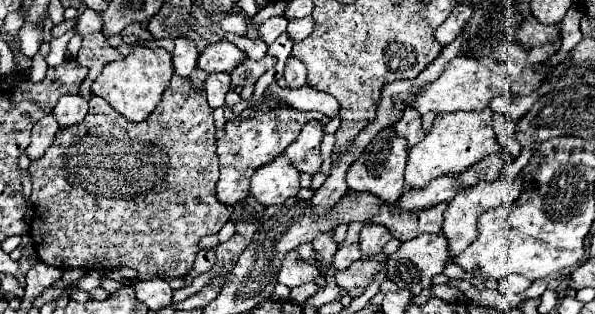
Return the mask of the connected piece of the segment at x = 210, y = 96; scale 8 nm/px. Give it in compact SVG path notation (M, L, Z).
M225 72L209 74L205 80L205 92L207 92L207 102L211 108L219 108L225 102L225 94L229 92L231 78Z

